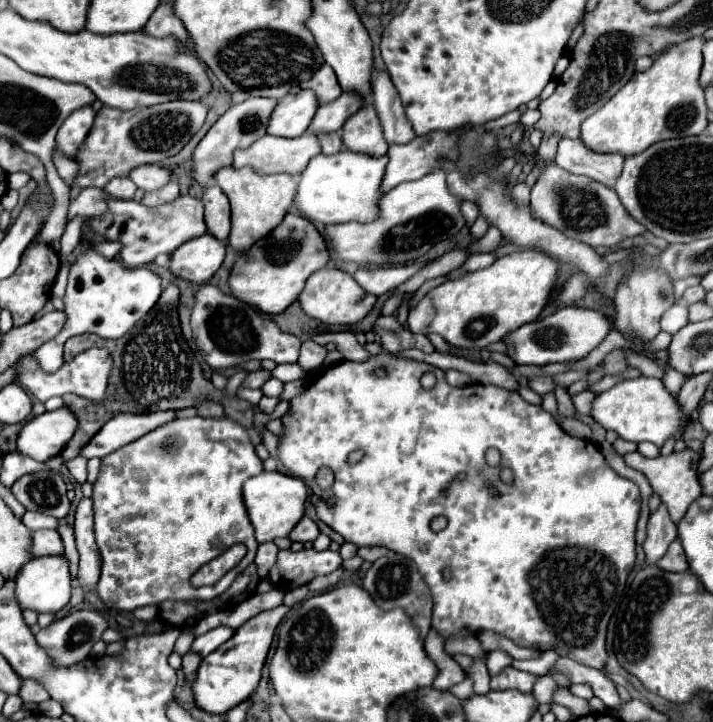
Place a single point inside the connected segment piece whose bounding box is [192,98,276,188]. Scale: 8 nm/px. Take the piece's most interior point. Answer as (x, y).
(242, 124)

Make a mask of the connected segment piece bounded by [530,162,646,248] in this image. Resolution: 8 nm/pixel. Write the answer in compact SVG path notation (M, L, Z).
M554 162L548 164L546 170L540 174L538 182L532 188L532 198L530 198L530 206L536 218L548 222L550 226L558 228L570 238L590 244L592 248L614 246L624 238L632 238L646 232L646 228L634 222L630 214L618 204L622 202L618 200L618 194L612 188L606 188L600 182L594 182L586 176L570 174L558 168Z

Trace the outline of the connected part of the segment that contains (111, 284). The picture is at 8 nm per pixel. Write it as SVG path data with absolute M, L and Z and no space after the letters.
M86 250L70 268L68 288L64 296L66 304L66 326L50 342L44 342L32 352L40 370L54 372L62 366L62 346L68 338L78 334L98 334L102 338L122 338L130 332L138 320L142 320L160 298L160 278L146 266L126 268L118 260L108 260L94 250Z

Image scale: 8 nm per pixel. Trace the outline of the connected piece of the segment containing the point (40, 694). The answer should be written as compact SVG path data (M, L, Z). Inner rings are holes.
M22 680L20 698L24 702L36 702L36 704L40 704L40 702L48 700L50 696L48 696L48 692L38 682L34 682L34 680Z

